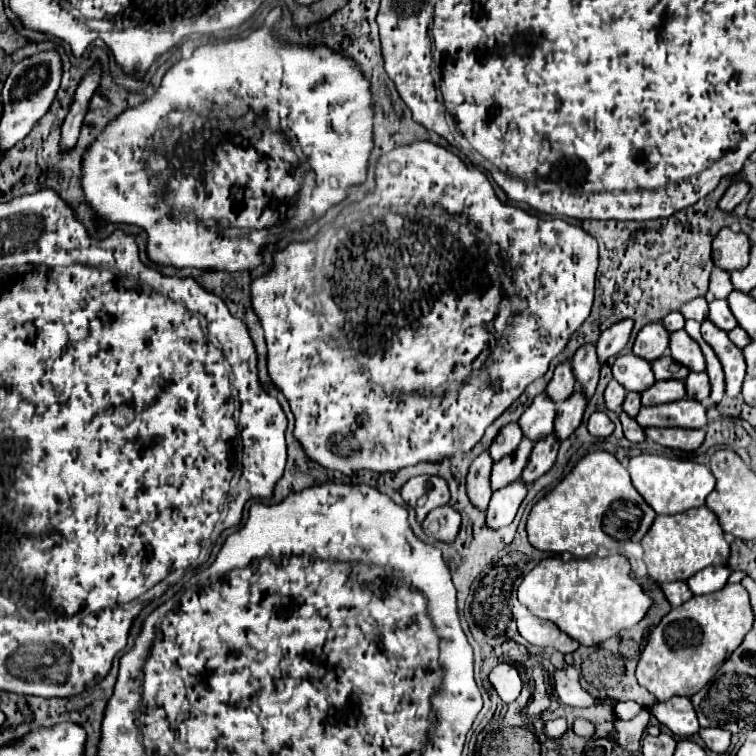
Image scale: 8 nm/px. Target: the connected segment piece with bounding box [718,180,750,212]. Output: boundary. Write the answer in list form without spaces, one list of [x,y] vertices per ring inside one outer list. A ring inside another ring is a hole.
[[[738,180],[738,182],[734,182],[734,184],[726,190],[726,194],[722,196],[722,200],[720,200],[718,206],[720,206],[724,212],[734,210],[734,208],[746,198],[748,190],[750,190],[750,184],[748,184],[746,180]]]

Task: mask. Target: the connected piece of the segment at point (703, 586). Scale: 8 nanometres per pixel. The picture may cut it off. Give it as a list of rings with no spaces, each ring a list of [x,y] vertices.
[[[710,566],[710,568],[704,568],[698,574],[694,574],[688,580],[688,586],[690,586],[692,594],[712,594],[712,592],[720,590],[722,586],[726,586],[730,574],[732,574],[732,570],[728,566]]]

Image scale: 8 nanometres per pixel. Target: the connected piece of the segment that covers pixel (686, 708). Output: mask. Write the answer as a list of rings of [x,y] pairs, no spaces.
[[[676,696],[650,708],[650,714],[676,736],[692,736],[698,732],[696,712],[688,698]]]

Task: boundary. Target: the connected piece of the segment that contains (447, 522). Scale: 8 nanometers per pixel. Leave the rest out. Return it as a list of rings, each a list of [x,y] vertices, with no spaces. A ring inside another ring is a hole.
[[[446,504],[446,506],[432,510],[424,518],[422,526],[428,536],[442,540],[442,542],[452,542],[460,530],[460,514],[456,514],[456,510],[450,504]]]

